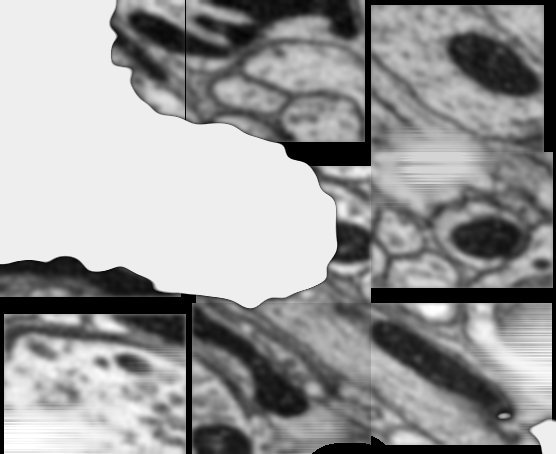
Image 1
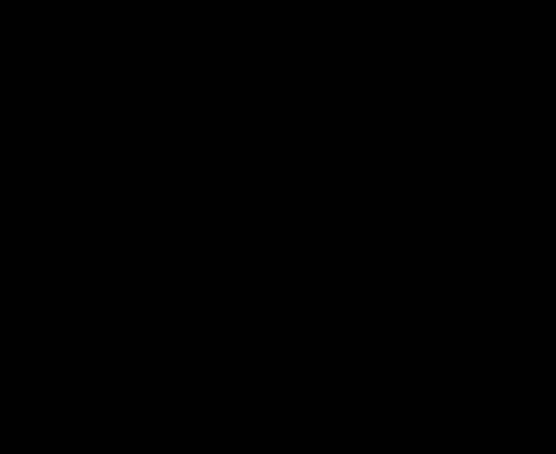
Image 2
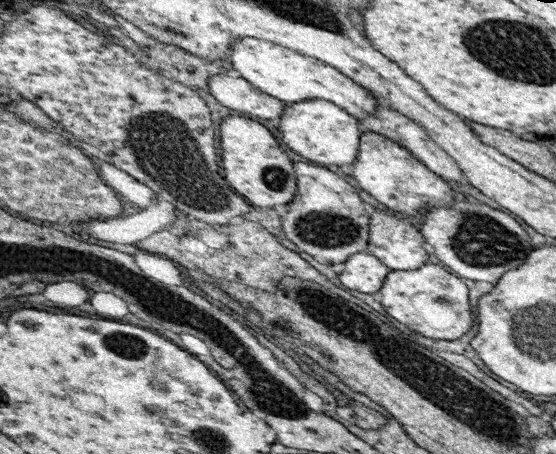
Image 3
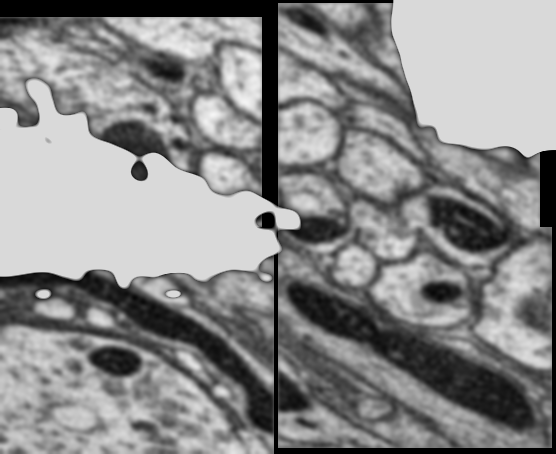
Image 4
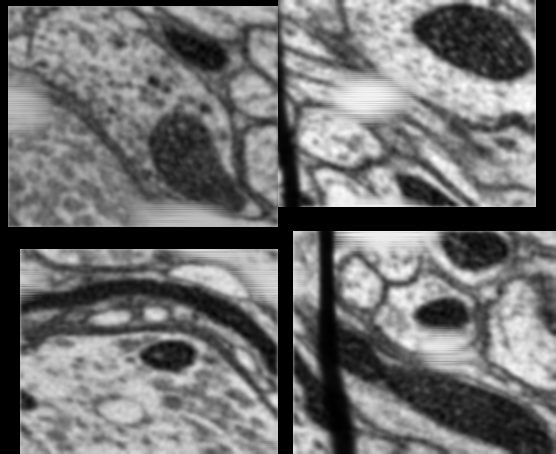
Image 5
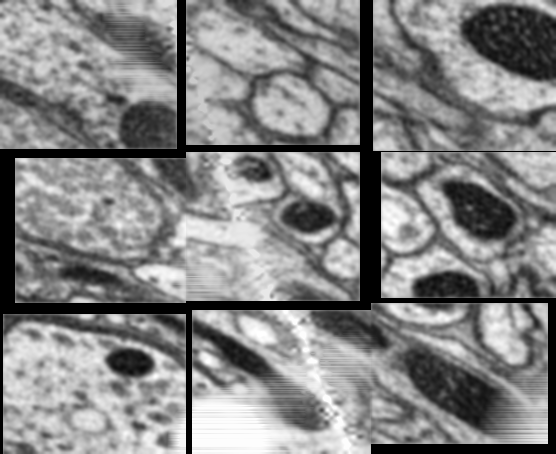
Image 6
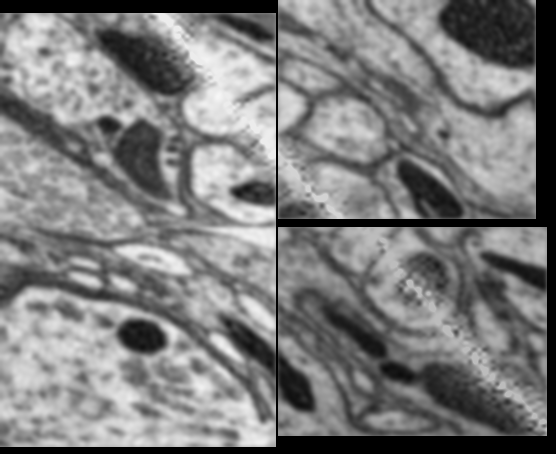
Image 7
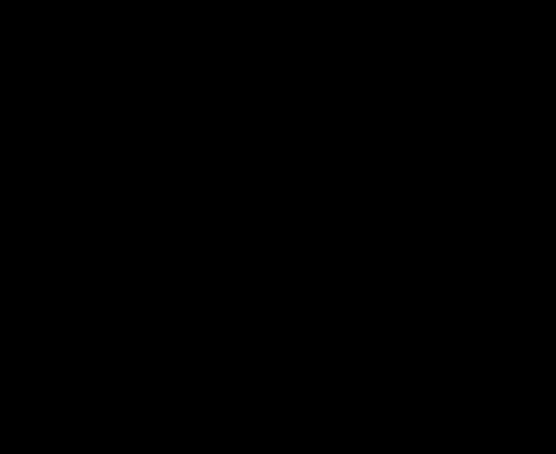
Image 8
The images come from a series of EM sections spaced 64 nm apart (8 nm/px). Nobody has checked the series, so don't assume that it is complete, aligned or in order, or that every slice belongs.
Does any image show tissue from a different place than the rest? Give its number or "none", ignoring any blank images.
none

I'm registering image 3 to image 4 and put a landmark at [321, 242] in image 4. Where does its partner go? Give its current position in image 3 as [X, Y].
[328, 247]

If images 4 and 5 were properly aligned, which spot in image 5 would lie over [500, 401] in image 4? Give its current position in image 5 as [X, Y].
[511, 426]

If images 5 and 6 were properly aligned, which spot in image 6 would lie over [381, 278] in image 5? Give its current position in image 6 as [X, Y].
[388, 251]

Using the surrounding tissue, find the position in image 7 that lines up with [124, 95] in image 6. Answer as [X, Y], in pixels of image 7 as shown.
[122, 120]

